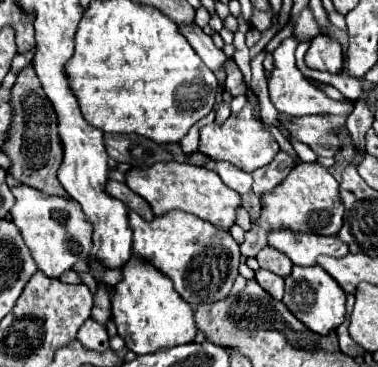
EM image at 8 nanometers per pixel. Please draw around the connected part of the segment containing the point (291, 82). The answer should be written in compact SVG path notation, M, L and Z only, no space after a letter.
M291 35L289 39L285 39L275 51L273 51L273 59L275 59L275 71L271 73L269 79L269 97L273 101L273 105L281 111L281 113L289 113L293 117L297 115L313 115L313 113L345 113L351 115L355 103L353 101L333 101L329 99L323 91L315 89L305 77L303 73L297 69L295 65L295 49L297 49L297 37Z

